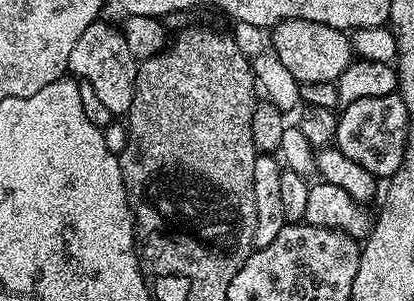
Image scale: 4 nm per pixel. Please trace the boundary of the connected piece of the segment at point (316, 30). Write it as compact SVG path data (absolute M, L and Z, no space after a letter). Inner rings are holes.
M283 20L275 25L270 36L270 47L275 48L282 65L300 85L338 81L339 76L353 61L352 41L342 28L308 20Z

